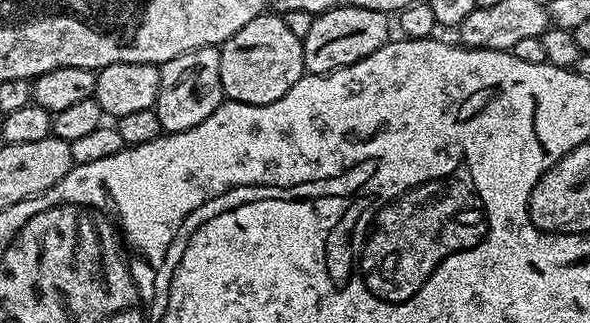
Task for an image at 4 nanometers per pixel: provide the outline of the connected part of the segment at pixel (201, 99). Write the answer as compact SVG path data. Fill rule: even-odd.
M220 47L196 48L160 65L159 94L155 107L165 132L182 132L191 126L199 126L199 122L207 119L223 103L219 78L220 57Z

